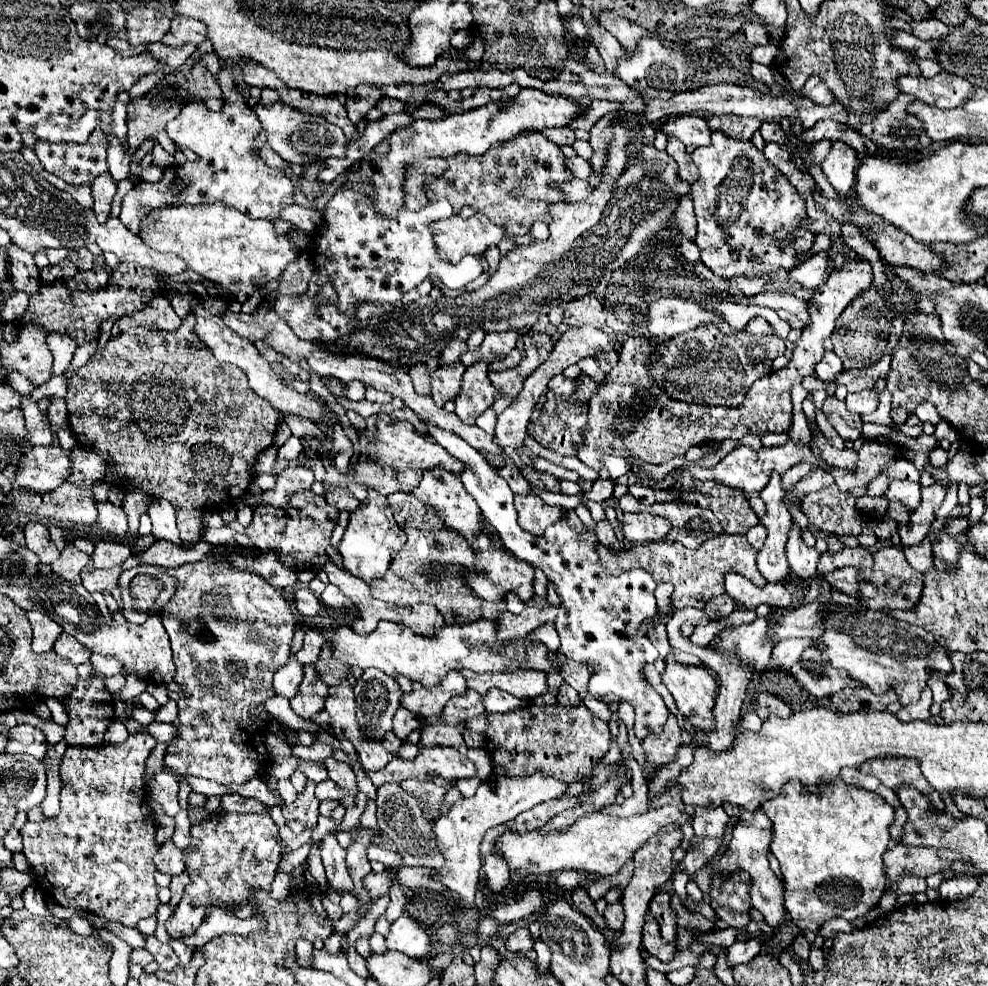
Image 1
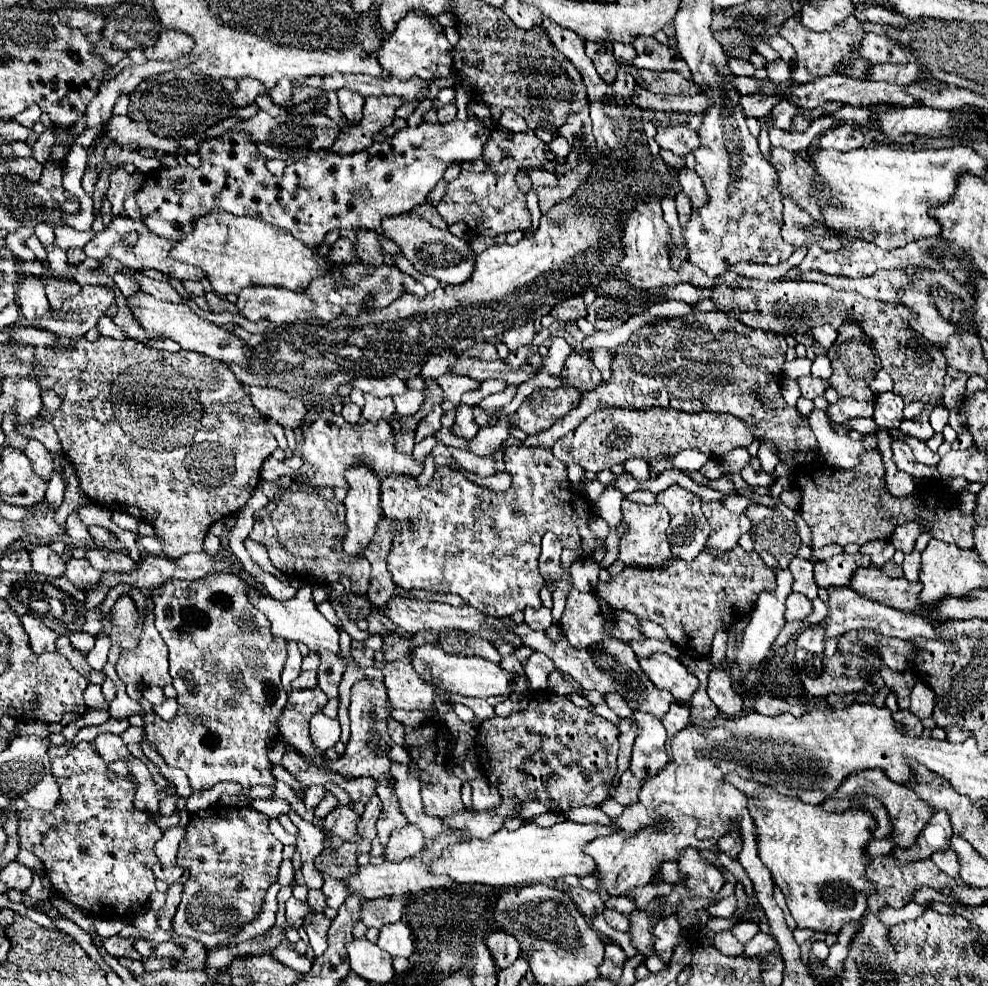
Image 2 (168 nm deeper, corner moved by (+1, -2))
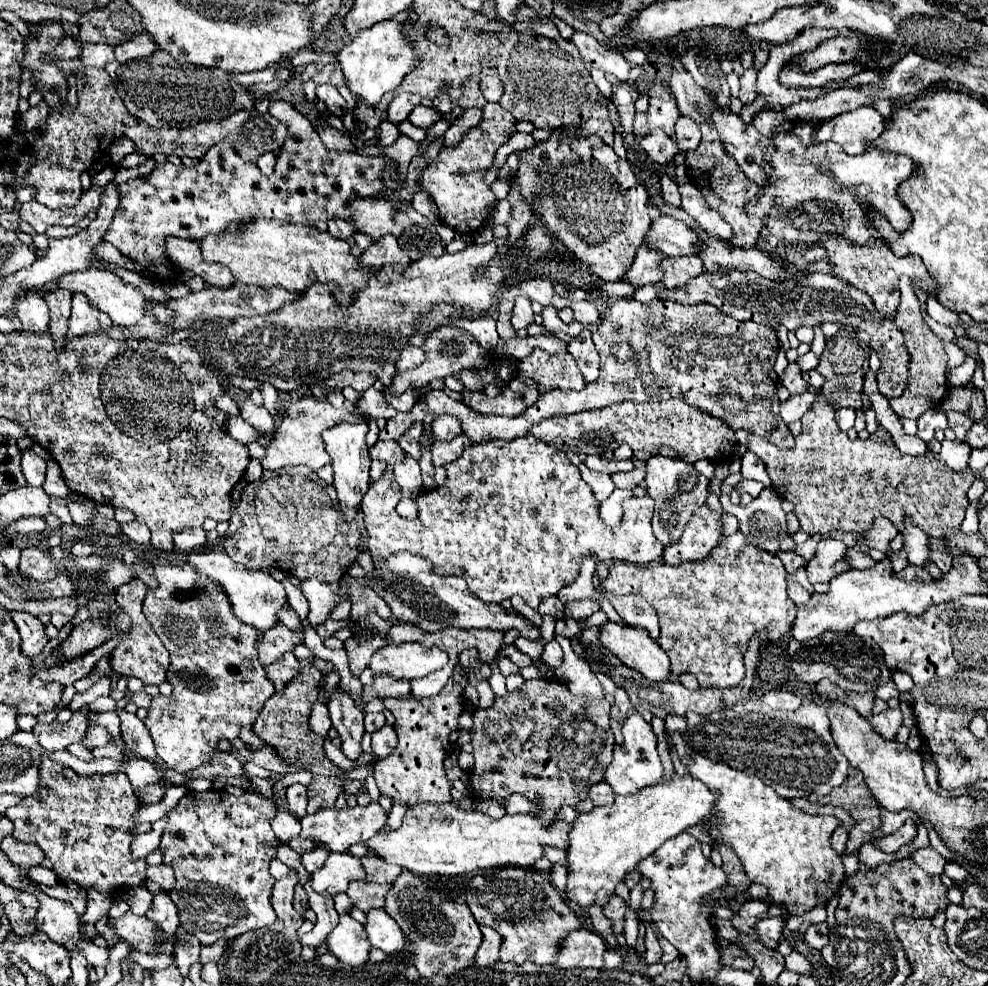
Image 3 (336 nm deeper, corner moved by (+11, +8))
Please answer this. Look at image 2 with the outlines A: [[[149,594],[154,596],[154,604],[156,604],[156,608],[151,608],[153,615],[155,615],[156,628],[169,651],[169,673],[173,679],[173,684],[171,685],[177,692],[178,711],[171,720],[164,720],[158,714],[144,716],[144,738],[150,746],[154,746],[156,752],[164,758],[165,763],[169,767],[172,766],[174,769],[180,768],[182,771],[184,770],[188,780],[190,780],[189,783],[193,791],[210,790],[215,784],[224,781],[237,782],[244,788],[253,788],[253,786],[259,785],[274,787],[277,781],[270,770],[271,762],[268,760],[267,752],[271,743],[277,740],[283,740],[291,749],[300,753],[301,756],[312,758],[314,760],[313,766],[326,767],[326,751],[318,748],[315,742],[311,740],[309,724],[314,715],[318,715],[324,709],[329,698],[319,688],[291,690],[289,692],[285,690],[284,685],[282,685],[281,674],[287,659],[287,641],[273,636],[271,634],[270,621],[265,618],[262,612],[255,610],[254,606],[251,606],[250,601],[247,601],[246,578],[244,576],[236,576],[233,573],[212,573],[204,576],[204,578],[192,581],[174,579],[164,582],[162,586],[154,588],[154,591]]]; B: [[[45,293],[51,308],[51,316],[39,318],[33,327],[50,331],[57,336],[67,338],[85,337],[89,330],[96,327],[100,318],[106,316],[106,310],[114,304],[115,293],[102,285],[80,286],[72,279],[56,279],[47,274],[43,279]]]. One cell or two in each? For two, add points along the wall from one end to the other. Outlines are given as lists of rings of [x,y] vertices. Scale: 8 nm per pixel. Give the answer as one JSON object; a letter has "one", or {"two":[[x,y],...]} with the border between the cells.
{"A":{"two":[[288,692],[285,704],[274,722],[274,727],[278,732],[278,739]]},"B":{"two":[[81,286],[79,291],[66,300],[57,312],[51,312]]}}

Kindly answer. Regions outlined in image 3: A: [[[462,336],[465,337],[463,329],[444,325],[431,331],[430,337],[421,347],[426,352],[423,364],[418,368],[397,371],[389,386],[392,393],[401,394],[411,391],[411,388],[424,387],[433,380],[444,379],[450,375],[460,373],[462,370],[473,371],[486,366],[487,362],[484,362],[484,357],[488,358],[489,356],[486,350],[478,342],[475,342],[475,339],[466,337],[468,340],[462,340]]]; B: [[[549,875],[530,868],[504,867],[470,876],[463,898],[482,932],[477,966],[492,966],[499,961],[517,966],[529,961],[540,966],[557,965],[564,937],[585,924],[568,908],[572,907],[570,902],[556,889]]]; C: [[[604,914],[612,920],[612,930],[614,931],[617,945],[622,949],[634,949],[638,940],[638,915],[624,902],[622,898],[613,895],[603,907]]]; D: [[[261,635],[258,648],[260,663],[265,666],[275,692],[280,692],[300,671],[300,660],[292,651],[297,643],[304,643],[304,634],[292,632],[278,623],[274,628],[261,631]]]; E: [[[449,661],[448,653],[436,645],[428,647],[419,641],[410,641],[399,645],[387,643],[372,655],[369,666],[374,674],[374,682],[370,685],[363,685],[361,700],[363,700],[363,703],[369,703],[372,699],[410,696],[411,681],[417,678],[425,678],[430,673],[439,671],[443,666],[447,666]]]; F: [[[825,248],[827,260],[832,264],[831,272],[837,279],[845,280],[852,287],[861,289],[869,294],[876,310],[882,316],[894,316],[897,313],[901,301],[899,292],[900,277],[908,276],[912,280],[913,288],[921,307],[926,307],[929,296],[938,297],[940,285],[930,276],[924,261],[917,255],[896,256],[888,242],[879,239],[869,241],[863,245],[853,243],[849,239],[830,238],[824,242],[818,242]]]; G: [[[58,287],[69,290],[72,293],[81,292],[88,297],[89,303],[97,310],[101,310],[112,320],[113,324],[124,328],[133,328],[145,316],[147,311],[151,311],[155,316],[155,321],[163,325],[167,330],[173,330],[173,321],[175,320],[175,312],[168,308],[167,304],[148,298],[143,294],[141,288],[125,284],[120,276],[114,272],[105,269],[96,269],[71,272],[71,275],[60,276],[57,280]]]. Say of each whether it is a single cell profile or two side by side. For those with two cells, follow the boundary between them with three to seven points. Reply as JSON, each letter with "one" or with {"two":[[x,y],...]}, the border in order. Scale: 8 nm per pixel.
{"A":"one","B":{"two":[[480,925],[492,927],[502,937],[498,953],[500,960]]},"C":{"two":[[629,907],[625,911],[622,928],[627,947]]},"D":{"two":[[291,652],[286,651],[278,659],[265,666]]},"E":{"two":[[374,675],[389,674],[393,678],[402,678],[410,681]]},"F":"one","G":"one"}

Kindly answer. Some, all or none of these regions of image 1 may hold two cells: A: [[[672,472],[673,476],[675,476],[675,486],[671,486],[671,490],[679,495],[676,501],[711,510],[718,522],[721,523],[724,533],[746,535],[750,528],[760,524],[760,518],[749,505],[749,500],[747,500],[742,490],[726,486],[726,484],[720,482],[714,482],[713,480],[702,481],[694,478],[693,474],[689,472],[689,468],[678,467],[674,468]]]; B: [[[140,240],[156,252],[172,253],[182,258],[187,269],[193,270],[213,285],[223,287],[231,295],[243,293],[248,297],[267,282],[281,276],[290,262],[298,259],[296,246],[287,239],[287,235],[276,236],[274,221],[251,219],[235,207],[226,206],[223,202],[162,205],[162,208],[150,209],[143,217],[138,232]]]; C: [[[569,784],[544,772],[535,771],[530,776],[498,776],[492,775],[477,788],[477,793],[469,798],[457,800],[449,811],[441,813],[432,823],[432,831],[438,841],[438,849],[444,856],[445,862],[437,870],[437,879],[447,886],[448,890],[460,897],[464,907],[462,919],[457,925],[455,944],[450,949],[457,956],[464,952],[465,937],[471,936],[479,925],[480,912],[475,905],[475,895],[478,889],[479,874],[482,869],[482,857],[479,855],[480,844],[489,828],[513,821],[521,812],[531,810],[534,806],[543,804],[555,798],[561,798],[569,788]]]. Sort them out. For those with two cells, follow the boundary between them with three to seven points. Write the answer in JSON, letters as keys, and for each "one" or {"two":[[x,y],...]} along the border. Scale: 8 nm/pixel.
{"A":"one","B":"one","C":"one"}

